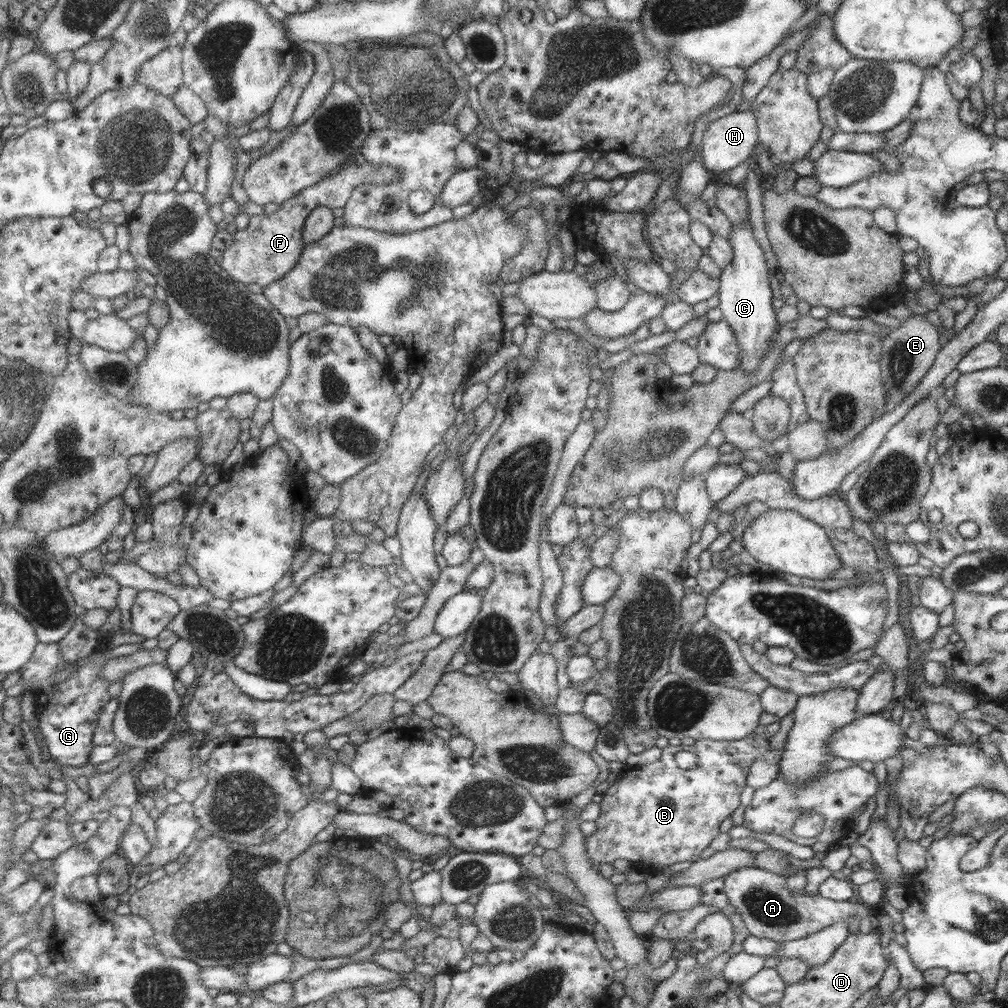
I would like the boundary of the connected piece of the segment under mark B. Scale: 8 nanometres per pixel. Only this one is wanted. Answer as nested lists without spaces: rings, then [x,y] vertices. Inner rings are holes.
[[[755,733],[741,740],[725,741],[701,739],[693,745],[667,745],[659,758],[643,766],[627,768],[602,794],[599,816],[594,820],[595,832],[584,838],[585,854],[592,868],[613,864],[614,860],[628,860],[635,871],[649,874],[674,862],[695,862],[699,854],[719,834],[719,824],[739,806],[741,789],[746,785],[748,768],[769,749],[767,738]],[[679,750],[693,752],[697,764],[693,769],[675,768],[673,755]]]

